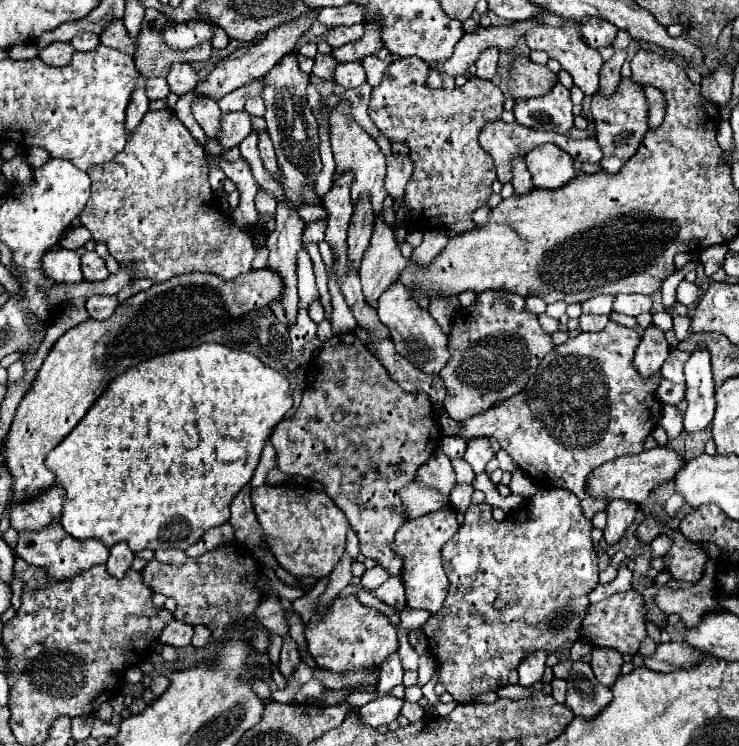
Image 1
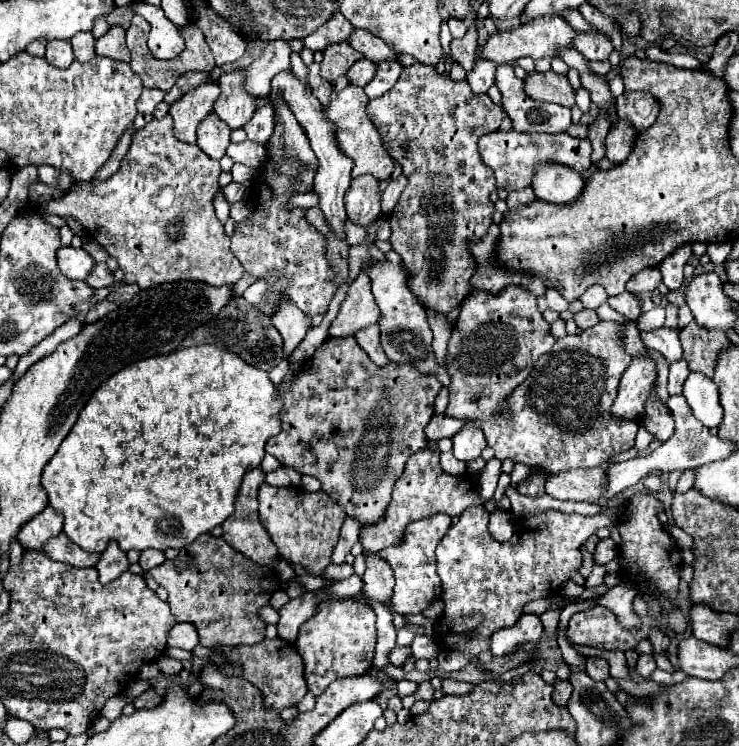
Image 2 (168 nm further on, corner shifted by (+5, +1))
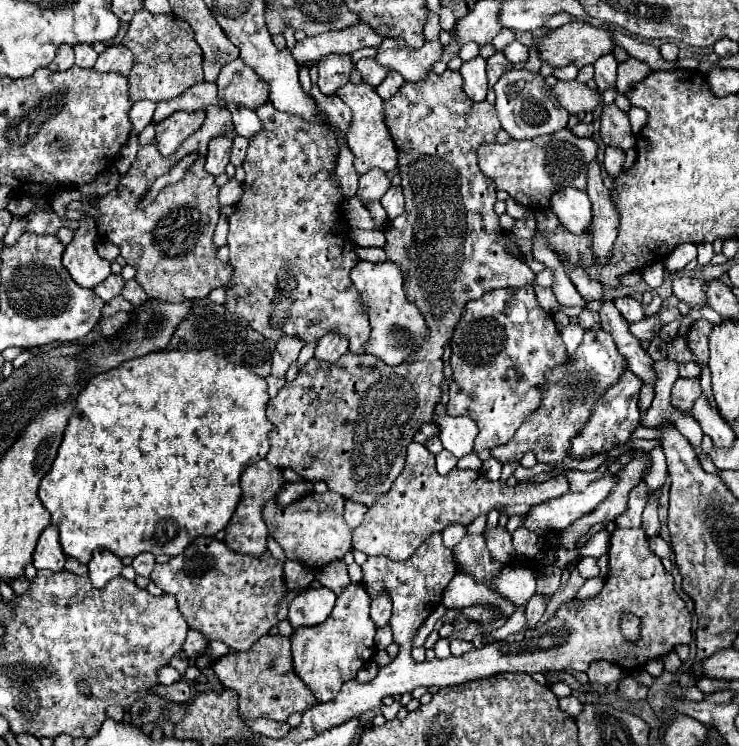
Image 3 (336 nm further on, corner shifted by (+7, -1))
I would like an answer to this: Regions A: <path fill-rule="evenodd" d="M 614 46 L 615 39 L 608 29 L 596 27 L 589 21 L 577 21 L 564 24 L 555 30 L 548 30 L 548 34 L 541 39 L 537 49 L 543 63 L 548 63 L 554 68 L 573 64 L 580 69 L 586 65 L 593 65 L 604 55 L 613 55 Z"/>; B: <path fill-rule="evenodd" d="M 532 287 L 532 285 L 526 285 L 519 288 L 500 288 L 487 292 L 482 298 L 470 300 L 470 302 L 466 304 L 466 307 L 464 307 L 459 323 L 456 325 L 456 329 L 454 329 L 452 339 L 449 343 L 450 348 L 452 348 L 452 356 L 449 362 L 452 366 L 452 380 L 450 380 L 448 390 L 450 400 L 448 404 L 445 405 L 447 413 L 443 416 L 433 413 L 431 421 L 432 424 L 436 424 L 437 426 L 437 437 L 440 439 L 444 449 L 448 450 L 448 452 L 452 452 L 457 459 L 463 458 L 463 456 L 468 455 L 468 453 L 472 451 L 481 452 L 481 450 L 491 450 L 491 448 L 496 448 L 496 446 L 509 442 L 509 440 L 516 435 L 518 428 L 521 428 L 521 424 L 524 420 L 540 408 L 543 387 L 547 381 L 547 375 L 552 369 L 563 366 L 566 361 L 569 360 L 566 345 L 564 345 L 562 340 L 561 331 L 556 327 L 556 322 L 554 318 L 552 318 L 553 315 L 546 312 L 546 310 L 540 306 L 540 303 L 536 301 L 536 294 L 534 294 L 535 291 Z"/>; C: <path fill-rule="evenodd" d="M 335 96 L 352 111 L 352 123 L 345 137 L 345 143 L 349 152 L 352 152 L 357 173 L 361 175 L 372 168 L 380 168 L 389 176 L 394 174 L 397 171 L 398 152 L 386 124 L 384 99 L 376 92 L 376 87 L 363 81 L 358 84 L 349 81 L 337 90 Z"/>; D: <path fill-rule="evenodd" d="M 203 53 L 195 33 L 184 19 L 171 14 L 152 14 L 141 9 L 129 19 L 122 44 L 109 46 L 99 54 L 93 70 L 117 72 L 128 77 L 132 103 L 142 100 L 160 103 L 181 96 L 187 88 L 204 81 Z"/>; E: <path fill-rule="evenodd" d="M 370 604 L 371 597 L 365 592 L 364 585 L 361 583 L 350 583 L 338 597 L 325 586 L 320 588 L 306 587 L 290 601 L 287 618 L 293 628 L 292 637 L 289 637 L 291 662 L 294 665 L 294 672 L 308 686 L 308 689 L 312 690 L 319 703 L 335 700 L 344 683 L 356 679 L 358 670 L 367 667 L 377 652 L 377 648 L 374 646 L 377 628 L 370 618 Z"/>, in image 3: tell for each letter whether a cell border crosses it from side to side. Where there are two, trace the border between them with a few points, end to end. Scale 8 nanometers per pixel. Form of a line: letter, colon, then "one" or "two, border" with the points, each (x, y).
A: one
B: two, border (447, 413), (454, 416), (466, 415), (477, 426), (477, 433), (472, 444), (473, 450)
C: one
D: two, border (121, 44), (132, 55), (132, 64), (128, 76)
E: two, border (337, 597), (330, 613), (320, 623), (293, 629)

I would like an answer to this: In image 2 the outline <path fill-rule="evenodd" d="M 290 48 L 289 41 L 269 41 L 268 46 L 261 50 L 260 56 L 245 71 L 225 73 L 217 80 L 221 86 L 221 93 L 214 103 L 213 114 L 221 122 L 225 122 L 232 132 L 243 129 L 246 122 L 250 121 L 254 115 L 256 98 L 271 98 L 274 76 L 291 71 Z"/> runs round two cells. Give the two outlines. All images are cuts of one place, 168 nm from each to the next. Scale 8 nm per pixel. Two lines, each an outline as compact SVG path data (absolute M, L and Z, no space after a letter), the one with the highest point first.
M269 41L260 56L246 69L242 87L250 97L271 98L274 76L291 71L289 41Z
M244 70L225 73L217 80L221 93L214 103L213 114L225 122L232 132L243 129L255 111L255 99L242 87L244 74Z

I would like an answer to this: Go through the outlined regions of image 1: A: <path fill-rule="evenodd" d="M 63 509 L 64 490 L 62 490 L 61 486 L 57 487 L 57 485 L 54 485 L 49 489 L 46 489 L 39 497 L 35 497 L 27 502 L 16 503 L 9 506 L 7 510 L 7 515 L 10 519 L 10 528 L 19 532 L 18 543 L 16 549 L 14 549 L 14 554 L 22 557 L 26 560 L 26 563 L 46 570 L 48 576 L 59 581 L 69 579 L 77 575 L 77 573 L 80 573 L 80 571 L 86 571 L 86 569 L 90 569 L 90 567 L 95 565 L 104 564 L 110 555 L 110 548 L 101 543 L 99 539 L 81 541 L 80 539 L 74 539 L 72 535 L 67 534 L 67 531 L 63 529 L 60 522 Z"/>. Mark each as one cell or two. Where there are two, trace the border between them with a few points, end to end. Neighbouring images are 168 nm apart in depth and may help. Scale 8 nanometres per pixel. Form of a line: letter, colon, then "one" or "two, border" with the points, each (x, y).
A: two, border (59, 522), (52, 521), (44, 528), (23, 530), (19, 533)

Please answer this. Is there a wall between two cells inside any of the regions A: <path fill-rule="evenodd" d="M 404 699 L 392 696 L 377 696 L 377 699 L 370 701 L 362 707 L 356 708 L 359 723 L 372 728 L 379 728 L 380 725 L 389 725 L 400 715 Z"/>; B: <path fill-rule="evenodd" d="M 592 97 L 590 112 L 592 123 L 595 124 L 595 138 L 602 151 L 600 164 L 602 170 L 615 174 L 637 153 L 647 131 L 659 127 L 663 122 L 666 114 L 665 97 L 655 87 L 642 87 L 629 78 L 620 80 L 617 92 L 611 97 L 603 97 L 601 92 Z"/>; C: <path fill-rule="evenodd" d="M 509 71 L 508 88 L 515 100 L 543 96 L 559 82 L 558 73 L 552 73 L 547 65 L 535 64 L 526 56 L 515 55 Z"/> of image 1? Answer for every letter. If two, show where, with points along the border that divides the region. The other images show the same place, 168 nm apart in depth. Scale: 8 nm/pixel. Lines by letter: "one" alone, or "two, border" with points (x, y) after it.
A: one
B: two, border (643, 87), (642, 90), (647, 106), (647, 123), (650, 127)
C: one

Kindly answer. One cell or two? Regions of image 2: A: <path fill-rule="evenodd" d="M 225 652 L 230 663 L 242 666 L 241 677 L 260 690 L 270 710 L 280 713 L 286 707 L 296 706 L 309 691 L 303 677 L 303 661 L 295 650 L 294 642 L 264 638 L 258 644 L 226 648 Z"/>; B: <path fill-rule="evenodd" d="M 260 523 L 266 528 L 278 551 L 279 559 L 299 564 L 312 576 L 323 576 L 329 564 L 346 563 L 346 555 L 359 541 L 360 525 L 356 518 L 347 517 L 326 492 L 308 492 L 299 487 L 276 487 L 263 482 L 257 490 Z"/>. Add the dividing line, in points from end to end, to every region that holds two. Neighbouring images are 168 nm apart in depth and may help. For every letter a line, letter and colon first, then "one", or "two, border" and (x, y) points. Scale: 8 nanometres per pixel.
A: one
B: two, border (346, 516), (330, 557), (331, 562)

